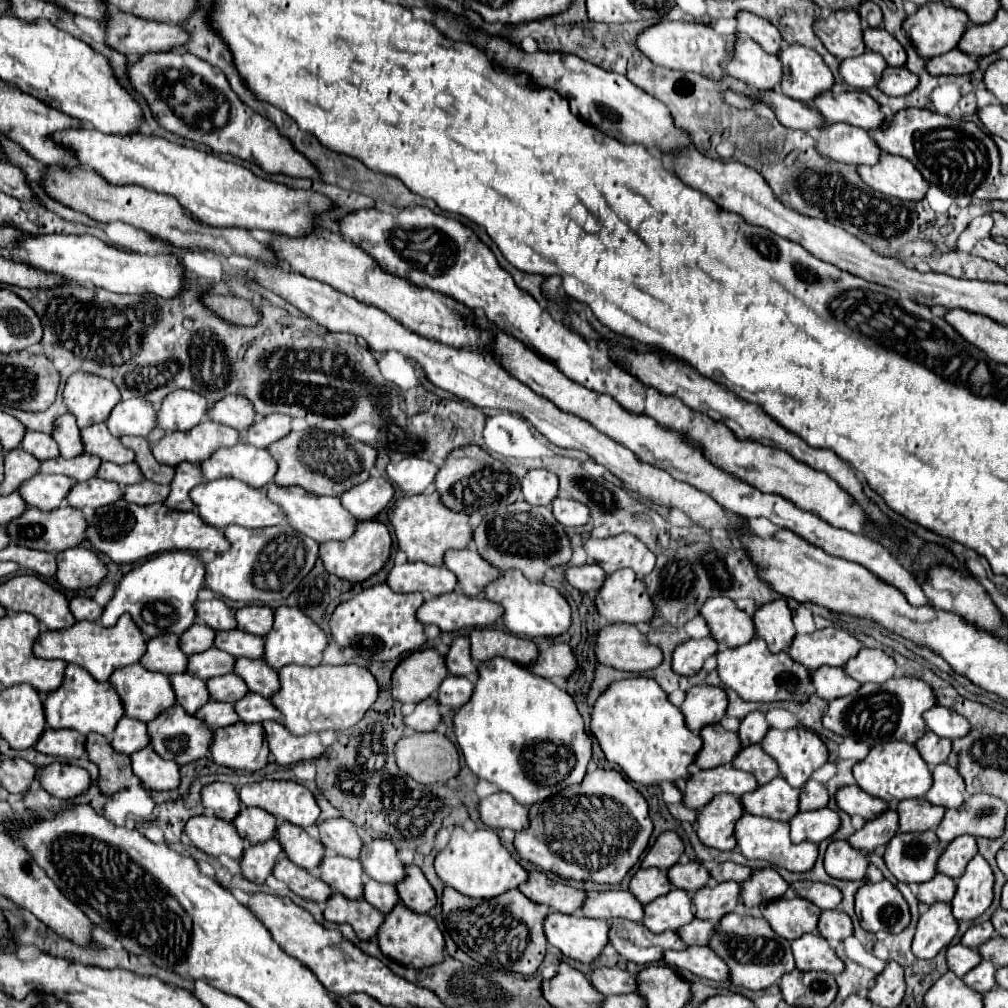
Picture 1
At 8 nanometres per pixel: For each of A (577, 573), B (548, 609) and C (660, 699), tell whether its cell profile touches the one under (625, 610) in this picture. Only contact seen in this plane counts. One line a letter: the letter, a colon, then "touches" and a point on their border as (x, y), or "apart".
A: touches (601, 586)
B: apart
C: apart

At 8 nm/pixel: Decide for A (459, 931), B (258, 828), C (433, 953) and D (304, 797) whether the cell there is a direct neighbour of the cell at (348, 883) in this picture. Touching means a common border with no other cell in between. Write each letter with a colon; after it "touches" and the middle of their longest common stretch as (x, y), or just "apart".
A: apart
B: apart
C: apart
D: apart

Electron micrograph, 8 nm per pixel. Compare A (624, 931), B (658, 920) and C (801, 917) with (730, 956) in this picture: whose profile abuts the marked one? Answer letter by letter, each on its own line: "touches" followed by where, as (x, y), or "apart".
A: apart
B: apart
C: touches (774, 930)

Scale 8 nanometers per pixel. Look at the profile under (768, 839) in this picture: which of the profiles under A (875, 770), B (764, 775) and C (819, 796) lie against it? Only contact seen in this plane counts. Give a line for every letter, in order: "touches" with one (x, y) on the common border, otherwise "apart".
A: apart
B: apart
C: apart

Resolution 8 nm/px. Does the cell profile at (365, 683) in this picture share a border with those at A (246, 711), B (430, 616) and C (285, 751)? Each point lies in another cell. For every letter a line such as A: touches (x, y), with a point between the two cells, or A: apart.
A: touches (277, 709)
B: apart
C: touches (297, 734)

